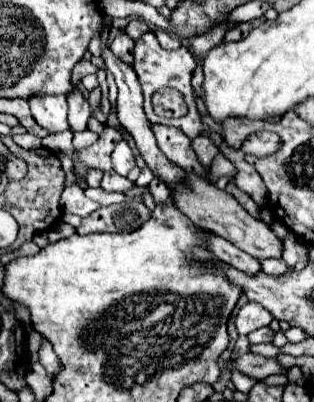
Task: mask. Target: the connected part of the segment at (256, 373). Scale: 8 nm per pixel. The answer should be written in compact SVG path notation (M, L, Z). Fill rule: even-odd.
M242 354L234 360L228 360L228 370L238 370L256 380L262 380L270 374L286 374L286 368L282 368L276 358L264 358L258 354Z

